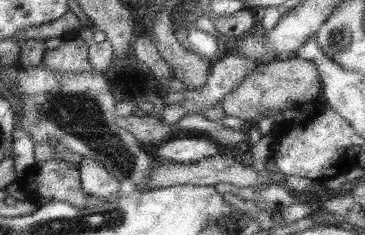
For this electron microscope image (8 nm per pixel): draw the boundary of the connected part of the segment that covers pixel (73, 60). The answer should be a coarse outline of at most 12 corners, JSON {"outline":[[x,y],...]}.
{"outline":[[81,37],[62,38],[45,50],[39,66],[51,72],[92,70]]}

